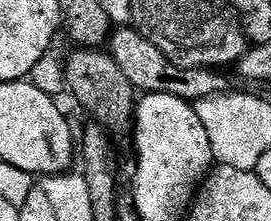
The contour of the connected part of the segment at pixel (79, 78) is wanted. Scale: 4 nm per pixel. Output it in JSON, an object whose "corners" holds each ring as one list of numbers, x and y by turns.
{"corners":[[79,47,71,50,70,56,65,56,64,66,66,68,66,86,69,94,74,94,74,99,91,115,93,122,101,127,103,131,111,136,117,135,129,136,134,130,134,112,136,110,136,92,132,81,124,77,120,70,120,65,116,65,114,58,105,50,92,47]]}

